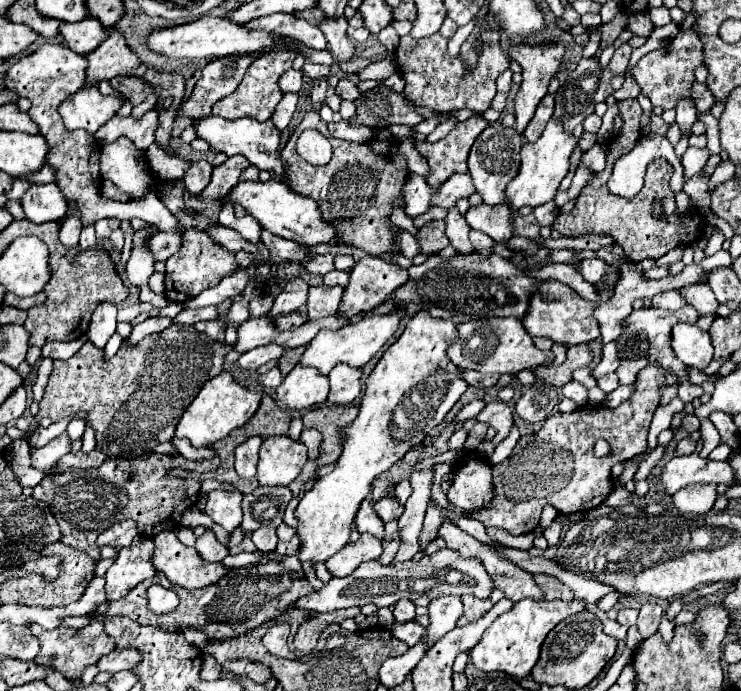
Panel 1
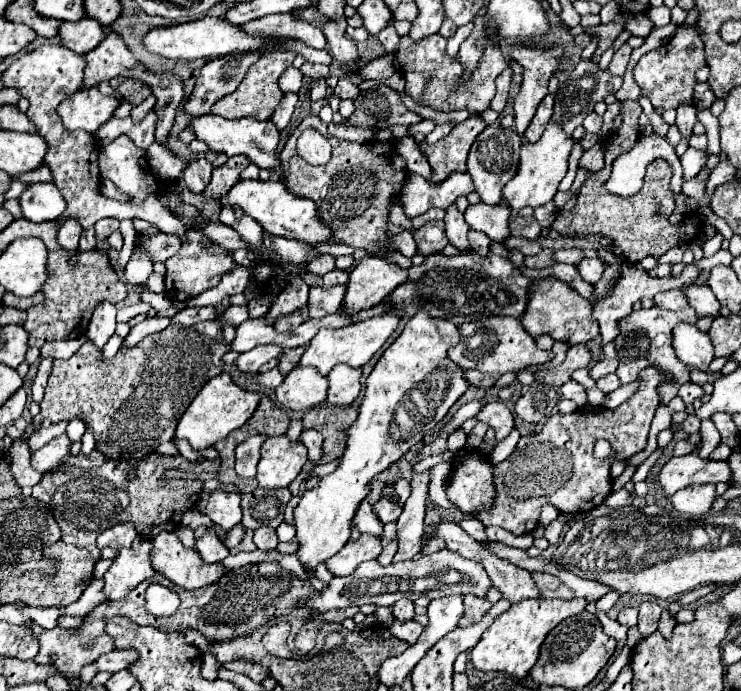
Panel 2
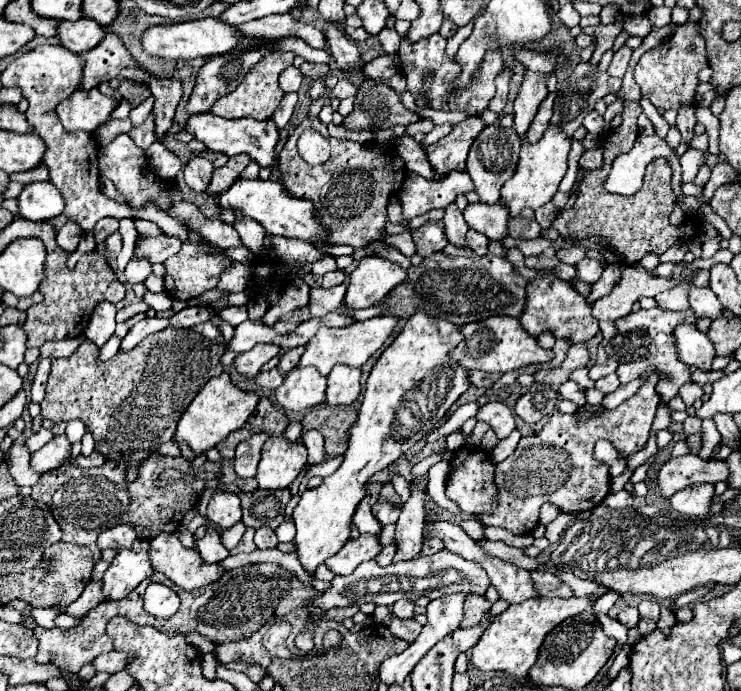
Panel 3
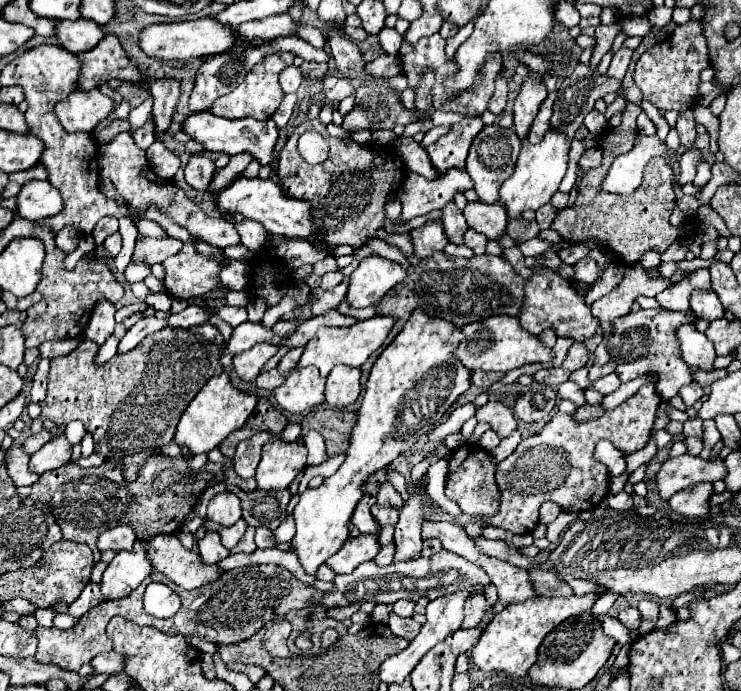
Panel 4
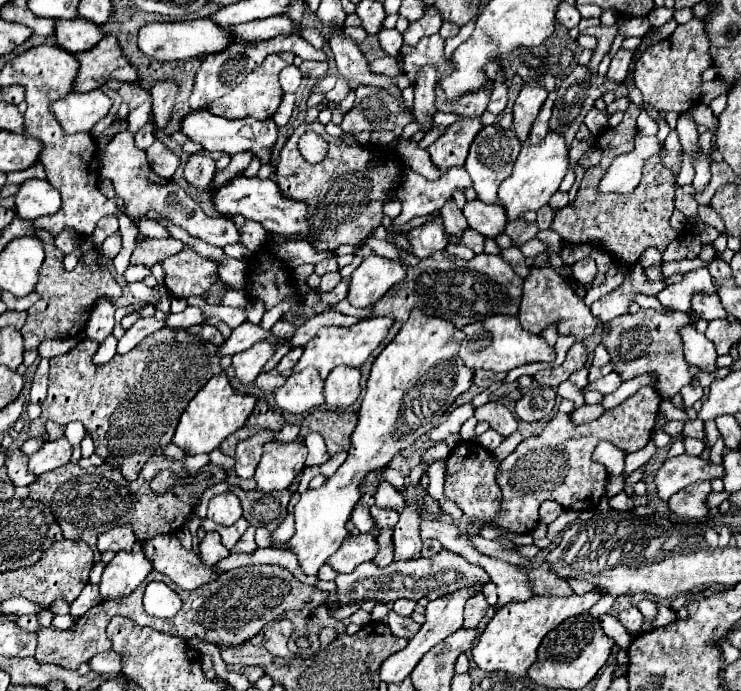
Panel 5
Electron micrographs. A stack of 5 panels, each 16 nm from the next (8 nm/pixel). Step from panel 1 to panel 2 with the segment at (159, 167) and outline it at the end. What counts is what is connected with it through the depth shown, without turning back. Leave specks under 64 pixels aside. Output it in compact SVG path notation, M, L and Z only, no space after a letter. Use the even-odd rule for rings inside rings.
M154 142L146 150L146 158L148 158L152 172L156 172L156 176L162 180L174 180L186 168L186 164L176 154L172 154L166 146L158 142Z

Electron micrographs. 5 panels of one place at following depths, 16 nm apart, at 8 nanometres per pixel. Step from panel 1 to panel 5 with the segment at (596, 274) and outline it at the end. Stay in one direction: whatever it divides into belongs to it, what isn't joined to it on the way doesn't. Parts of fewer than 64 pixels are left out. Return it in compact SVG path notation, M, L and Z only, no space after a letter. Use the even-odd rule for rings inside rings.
M582 258L570 268L572 268L572 278L580 284L590 284L596 276L596 262L592 258Z

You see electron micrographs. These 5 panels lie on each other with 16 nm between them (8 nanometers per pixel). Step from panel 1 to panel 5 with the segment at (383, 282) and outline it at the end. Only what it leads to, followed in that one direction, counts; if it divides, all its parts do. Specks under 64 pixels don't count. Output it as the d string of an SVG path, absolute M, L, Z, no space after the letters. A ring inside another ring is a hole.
M370 254L352 272L348 302L356 308L366 308L378 302L396 282L404 280L406 268L398 260L388 260L378 254Z

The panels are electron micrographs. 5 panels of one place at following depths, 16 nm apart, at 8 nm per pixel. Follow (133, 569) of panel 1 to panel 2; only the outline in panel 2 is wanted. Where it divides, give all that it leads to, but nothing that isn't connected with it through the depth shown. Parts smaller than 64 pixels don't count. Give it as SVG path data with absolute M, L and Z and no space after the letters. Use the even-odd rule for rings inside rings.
M136 538L132 548L118 552L112 566L104 574L104 594L108 600L126 598L142 580L154 574L154 568L148 560L150 548L150 540Z

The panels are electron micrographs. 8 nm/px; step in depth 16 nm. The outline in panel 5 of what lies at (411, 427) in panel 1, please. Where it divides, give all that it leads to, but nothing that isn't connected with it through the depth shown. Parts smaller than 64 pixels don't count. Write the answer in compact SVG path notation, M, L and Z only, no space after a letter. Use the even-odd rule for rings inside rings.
M414 308L394 340L376 356L358 410L358 424L352 432L352 446L346 462L326 480L324 486L318 490L306 490L294 508L296 532L284 546L298 556L304 574L316 576L326 560L340 548L348 534L346 522L360 500L358 486L362 478L368 472L384 468L400 450L416 442L420 434L438 426L456 396L470 388L474 370L460 364L460 356L456 356L462 340L464 332L460 328Z

